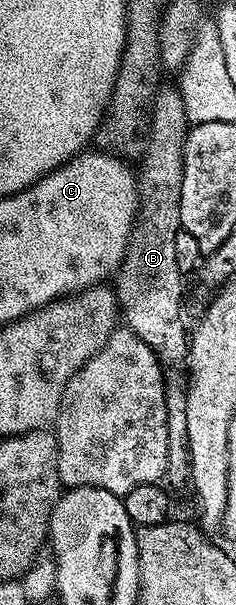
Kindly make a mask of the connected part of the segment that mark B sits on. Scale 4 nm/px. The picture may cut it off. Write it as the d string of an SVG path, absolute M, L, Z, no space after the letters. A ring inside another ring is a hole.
M161 87L153 102L153 116L150 118L150 134L138 167L139 209L135 225L125 252L125 259L114 280L114 291L123 323L144 340L156 354L163 367L170 368L182 363L189 355L188 328L182 322L182 282L184 276L177 267L176 234L180 224L180 191L183 183L183 148L190 123L184 111L184 100L177 87Z

